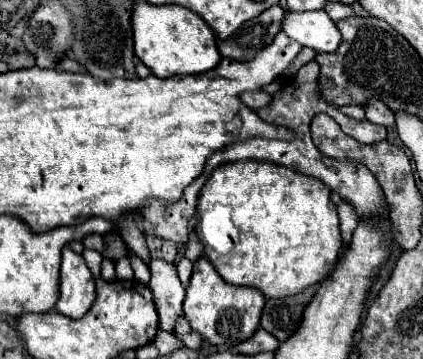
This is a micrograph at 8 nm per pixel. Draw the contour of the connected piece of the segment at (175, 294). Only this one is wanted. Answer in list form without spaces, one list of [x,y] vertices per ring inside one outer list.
[[[151,259],[151,281],[149,289],[153,291],[153,301],[159,313],[159,327],[163,331],[173,331],[175,317],[183,313],[183,299],[185,287],[179,281],[175,263],[165,259]]]

